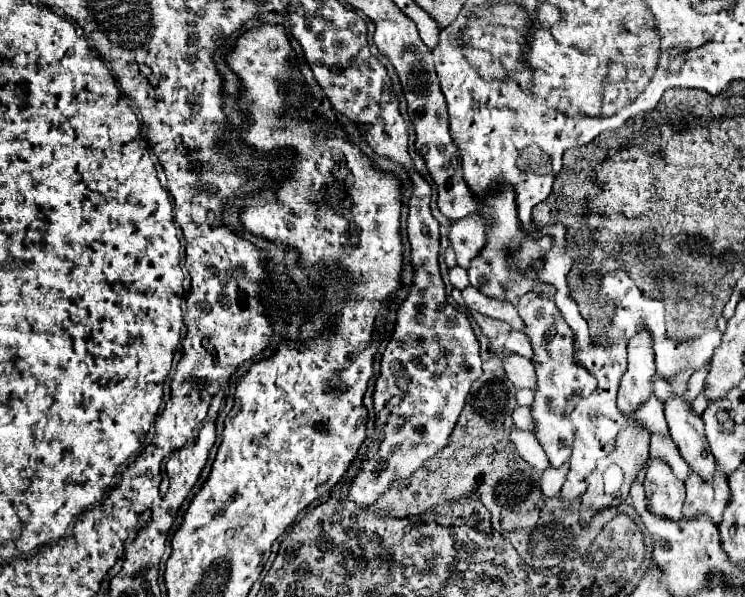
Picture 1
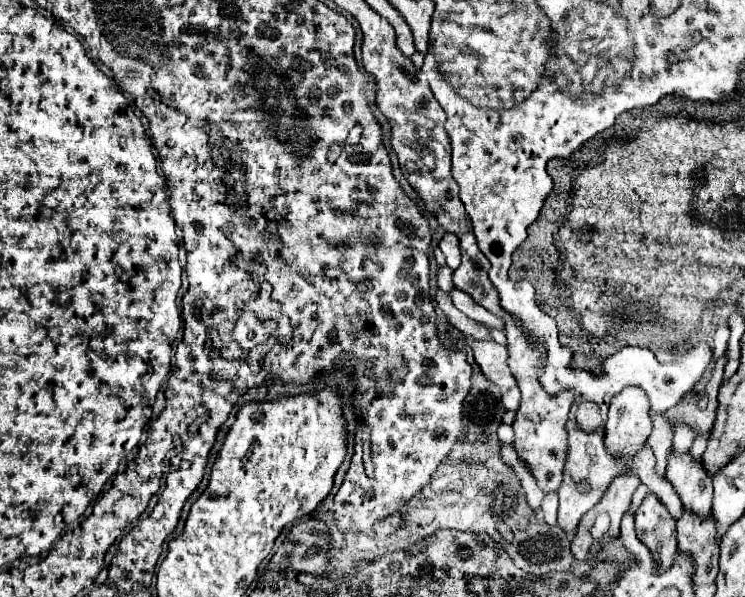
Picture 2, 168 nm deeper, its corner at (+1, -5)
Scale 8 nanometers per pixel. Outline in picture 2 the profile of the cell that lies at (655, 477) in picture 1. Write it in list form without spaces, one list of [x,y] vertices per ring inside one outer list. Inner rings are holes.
[[[646,495],[636,511],[636,535],[650,549],[660,571],[670,569],[676,559],[676,521],[654,495]]]

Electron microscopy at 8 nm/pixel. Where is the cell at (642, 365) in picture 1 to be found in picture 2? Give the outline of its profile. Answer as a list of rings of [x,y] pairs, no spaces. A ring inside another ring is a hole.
[[[636,387],[618,393],[608,411],[604,425],[604,445],[616,459],[632,459],[646,443],[652,431],[648,399]]]

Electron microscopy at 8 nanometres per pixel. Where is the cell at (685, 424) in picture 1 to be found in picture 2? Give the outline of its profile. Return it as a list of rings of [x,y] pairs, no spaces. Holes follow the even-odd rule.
[[[690,453],[668,457],[666,479],[678,493],[682,507],[698,519],[708,519],[712,509],[712,479],[702,471],[702,463],[694,461]]]

